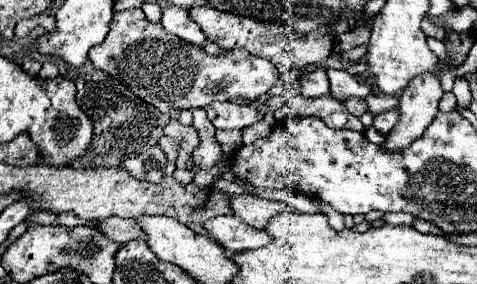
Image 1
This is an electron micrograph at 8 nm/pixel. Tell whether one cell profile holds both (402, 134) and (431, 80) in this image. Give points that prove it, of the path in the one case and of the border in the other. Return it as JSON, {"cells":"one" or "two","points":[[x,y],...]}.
{"cells":"one","points":[[409,129]]}

